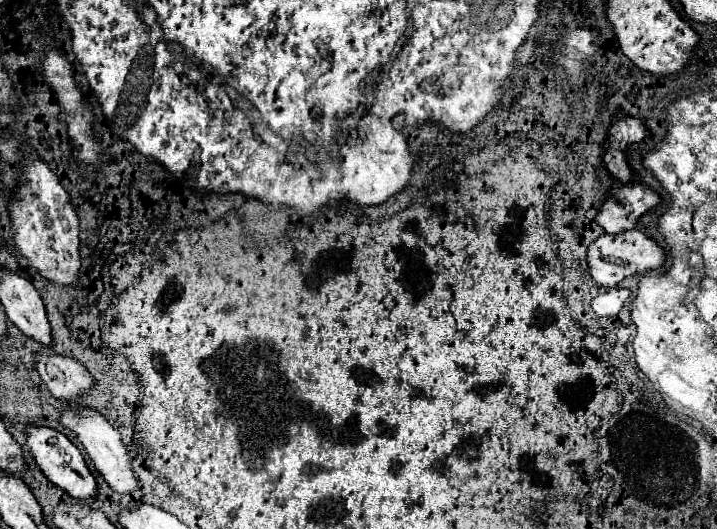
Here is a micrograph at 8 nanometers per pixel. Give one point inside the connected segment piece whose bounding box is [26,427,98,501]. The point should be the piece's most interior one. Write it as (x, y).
(59, 459)

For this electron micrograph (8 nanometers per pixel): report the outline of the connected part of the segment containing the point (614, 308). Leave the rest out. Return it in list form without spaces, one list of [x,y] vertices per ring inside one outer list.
[[[608,289],[592,299],[592,309],[600,317],[614,317],[620,313],[628,297],[630,297],[628,289]]]

